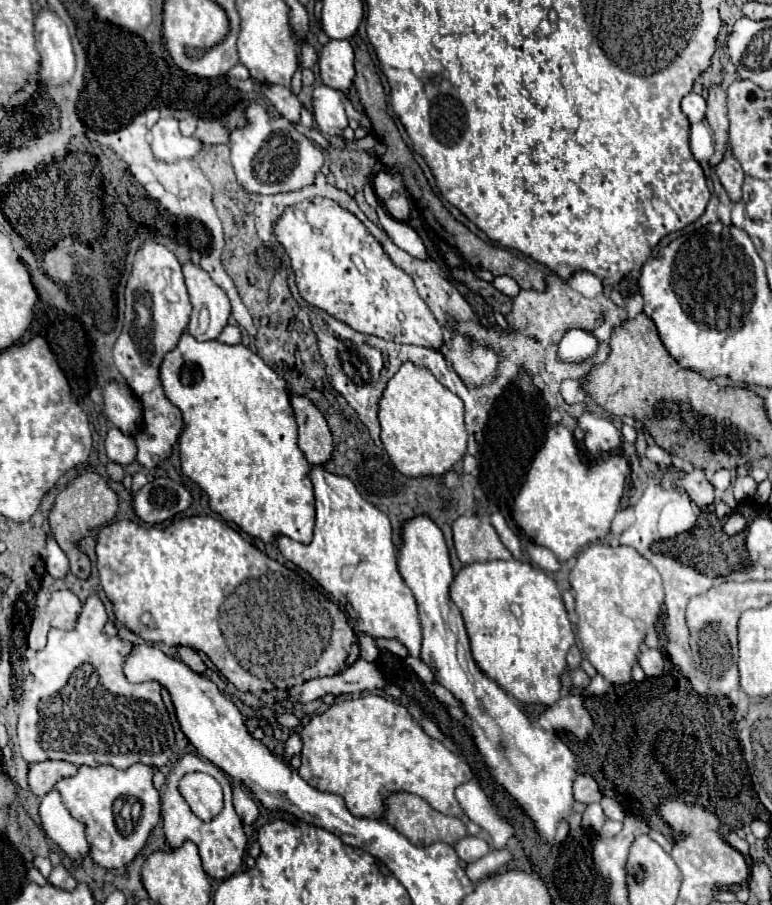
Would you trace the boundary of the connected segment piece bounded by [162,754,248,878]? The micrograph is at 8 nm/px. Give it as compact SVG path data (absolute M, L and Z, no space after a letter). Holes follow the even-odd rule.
M184 754L170 770L168 774L168 784L166 784L166 792L162 796L162 820L164 820L164 834L166 834L166 844L172 846L172 848L178 848L184 840L192 840L198 850L200 850L200 858L202 858L202 864L204 864L204 870L208 876L212 878L228 878L232 876L236 870L240 870L242 866L242 858L244 858L244 852L246 852L246 844L248 844L248 838L242 830L242 822L238 818L238 814L234 812L234 806L232 806L232 782L230 778L218 768L214 766L212 762L196 756L196 754ZM188 772L206 772L210 776L214 776L220 784L222 784L222 790L224 790L224 810L212 818L210 822L204 822L200 820L192 810L190 806L184 802L184 798L178 794L178 780L188 774Z

